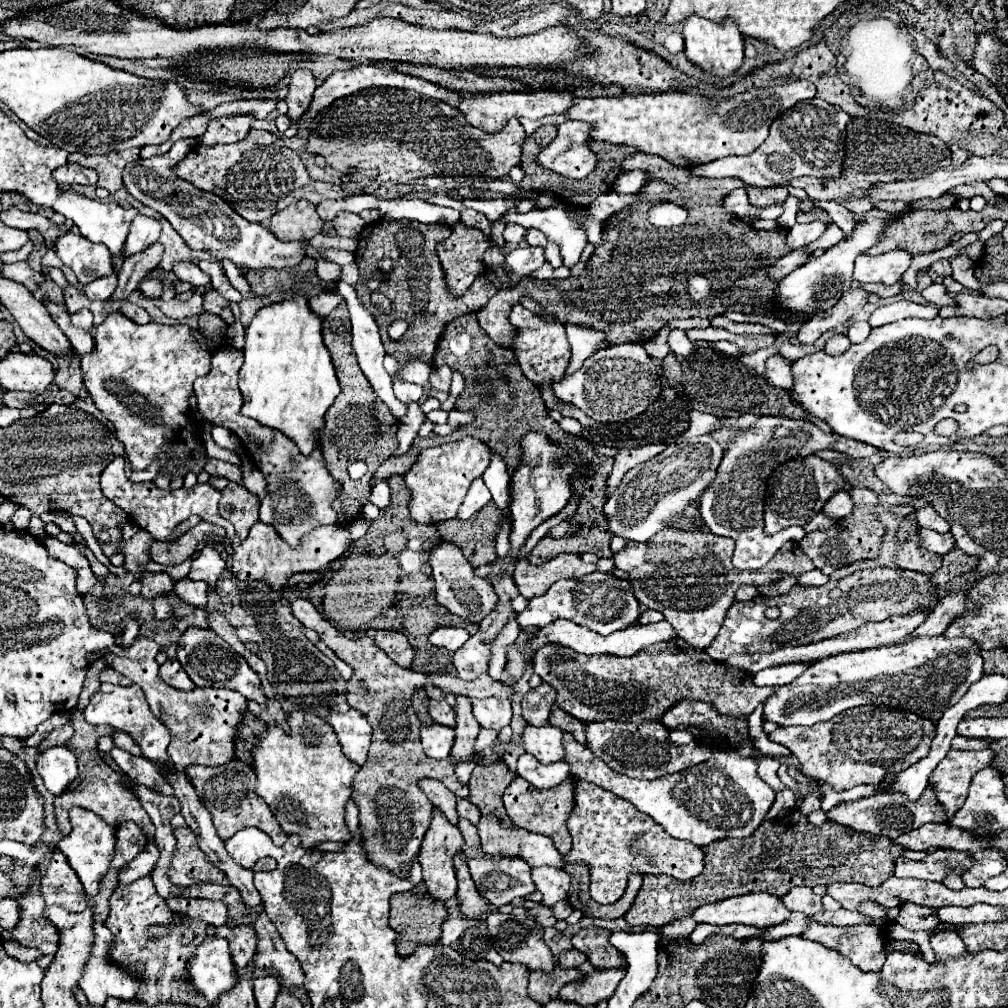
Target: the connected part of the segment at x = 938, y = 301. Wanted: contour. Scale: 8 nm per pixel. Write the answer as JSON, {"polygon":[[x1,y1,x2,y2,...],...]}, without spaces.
{"polygon":[[934,282,934,284,932,284,932,286,928,286,926,290,922,290,922,296,924,296,928,302,936,304,936,306,952,304,952,296,946,292,944,284,940,284,940,282]]}

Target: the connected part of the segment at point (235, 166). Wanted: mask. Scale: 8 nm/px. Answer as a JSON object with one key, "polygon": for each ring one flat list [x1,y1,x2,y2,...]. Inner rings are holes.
{"polygon":[[250,130,248,136,236,144,202,146,190,150,184,160,174,168,174,174,200,190,220,196,232,204,236,212,252,222,264,222,268,216,284,210,300,198,318,204,326,198,344,198,344,190,338,184,316,182,308,176,300,156,290,150,282,138,268,130]]}

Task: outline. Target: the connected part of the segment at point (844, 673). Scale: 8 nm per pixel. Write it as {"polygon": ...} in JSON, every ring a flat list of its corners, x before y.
{"polygon":[[944,634,916,636,910,638,910,642,836,654,816,662,814,668,808,668,792,684,780,686,774,696,766,700,764,720,772,720,780,726,812,726,848,708,876,704,904,708,936,722,982,674,980,646,972,638,948,638]]}

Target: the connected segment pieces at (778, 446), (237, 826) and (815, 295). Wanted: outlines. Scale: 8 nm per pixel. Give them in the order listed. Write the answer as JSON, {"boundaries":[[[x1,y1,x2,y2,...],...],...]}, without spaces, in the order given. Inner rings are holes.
{"boundaries":[[[762,416,752,428,748,428,742,436,730,442,724,460,720,462,720,472,716,476,716,484,704,492,700,498,700,514,705,525,713,534,730,537,736,542,736,550,732,556,732,564,738,570,760,570,764,564,770,562,770,558,776,554,776,550,788,542,796,540,800,542,806,532,800,526,782,530,774,536,766,536,763,531,764,520,764,494,766,494,766,478,770,472,796,456,808,456,818,450,838,450,844,454,850,454,852,458,870,458,878,448,856,442,850,438,844,438,834,432,820,430,810,420,792,420,786,416]],[[230,760,224,766,210,766,210,768,208,766,190,766,186,772,192,778,194,788,198,790,200,800,212,814,216,832,222,840,228,840,230,836,234,836,238,830,242,830,246,826,264,830,274,840,276,846,282,846,288,840,288,836,276,824,276,818,272,816,268,804,254,792,254,782,250,782,250,780,256,780,256,772,252,766,248,766,240,760]],[[872,208,862,214,854,214,854,230,846,238,842,238,832,248,828,248,820,258,812,256,806,264,802,264,800,268,796,268,792,274,788,274,786,278,782,278,778,282,778,290,774,296,776,306,786,312,792,310,792,312,804,312,804,314,832,308,838,302,838,298,842,296,842,292,846,292,850,288,856,256,874,248,880,242,882,234,888,230,888,226,896,218,898,218,896,214,890,214,890,212,884,212,878,208]]]}

